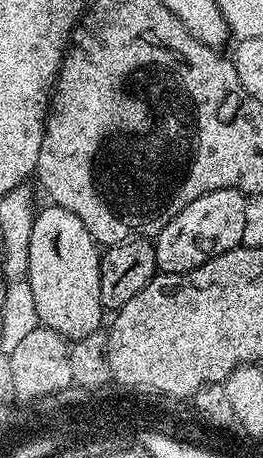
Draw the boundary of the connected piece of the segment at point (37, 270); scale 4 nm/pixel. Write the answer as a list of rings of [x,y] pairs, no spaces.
[[[46,205],[34,216],[32,225],[32,237],[28,241],[28,265],[26,266],[25,278],[32,285],[32,297],[36,297],[36,313],[38,322],[43,327],[60,333],[69,340],[83,339],[93,331],[103,326],[102,315],[104,308],[100,297],[100,258],[99,244],[84,229],[84,221],[76,217],[76,213],[68,213],[68,209]]]

